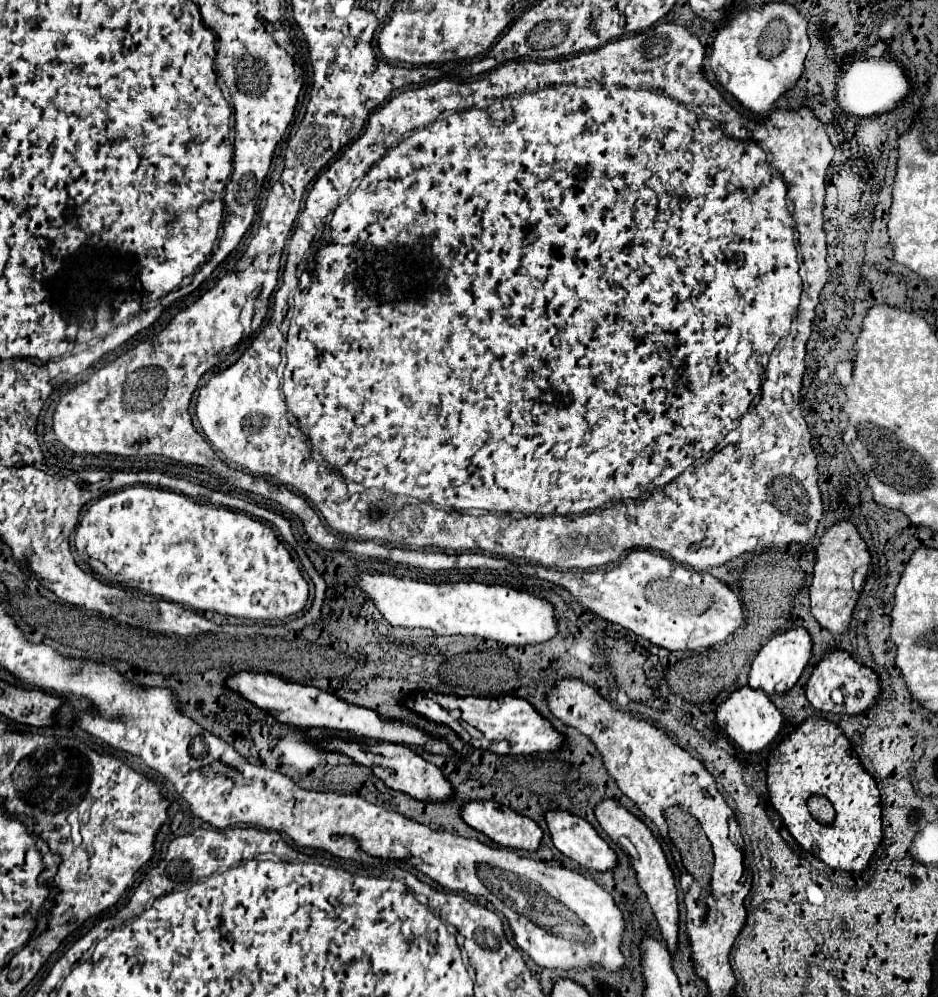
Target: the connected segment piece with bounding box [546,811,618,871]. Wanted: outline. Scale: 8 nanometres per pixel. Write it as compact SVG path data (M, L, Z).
M548 813L546 823L552 833L556 849L566 857L578 861L586 869L594 871L614 871L618 867L618 857L614 849L596 833L596 829L572 813Z

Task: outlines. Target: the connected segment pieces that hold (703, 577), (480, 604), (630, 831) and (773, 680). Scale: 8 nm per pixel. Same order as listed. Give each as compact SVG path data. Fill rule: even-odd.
M632 551L614 569L564 573L538 567L536 575L568 589L574 601L606 621L618 623L668 651L710 649L744 625L742 601L724 581L648 551Z
M360 575L358 585L362 587L364 593L376 603L378 611L388 619L390 625L400 625L400 627L426 627L436 631L438 635L474 635L482 639L492 639L498 643L506 645L540 645L550 639L554 639L560 633L558 619L554 605L542 597L536 597L534 593L528 591L518 591L512 587L502 587L502 585L482 585L476 581L468 583L450 583L450 585L430 585L422 581L412 581L412 579L396 579L392 575Z
M606 799L598 803L596 807L596 817L602 825L602 829L610 835L612 841L618 843L618 847L630 857L632 867L638 875L640 889L646 893L648 903L654 911L654 917L658 921L658 927L662 931L662 937L668 945L668 951L674 955L678 951L678 889L676 889L676 879L674 873L666 861L666 855L658 843L658 839L652 835L652 831L632 813L628 813L620 803L614 799Z
M802 627L790 629L788 633L780 633L772 637L766 645L762 645L756 659L752 661L748 683L752 689L762 689L768 695L784 695L798 683L810 659L812 659L812 637Z

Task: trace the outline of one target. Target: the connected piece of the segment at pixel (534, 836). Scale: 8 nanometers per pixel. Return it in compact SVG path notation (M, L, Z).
M494 801L464 805L462 819L502 847L522 851L538 851L542 847L542 829L536 821Z

